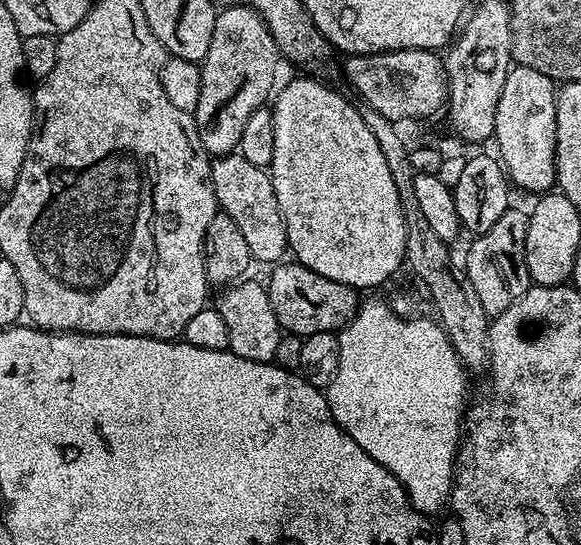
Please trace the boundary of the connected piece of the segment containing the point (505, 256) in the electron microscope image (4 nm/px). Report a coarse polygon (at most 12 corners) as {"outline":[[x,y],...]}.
{"outline":[[511,206],[464,266],[493,317],[529,289],[529,214]]}

